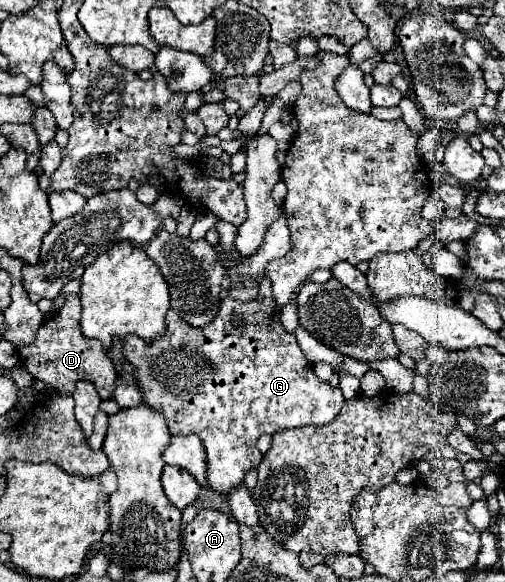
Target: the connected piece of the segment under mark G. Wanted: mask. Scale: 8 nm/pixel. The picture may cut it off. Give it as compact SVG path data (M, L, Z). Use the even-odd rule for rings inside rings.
M278 217L272 227L268 229L268 235L264 237L262 247L248 259L232 265L228 269L228 277L234 279L254 279L258 285L258 295L252 301L236 301L230 297L230 291L226 293L226 297L222 297L220 303L220 311L216 315L216 321L212 321L206 327L192 327L186 321L182 321L182 317L170 309L166 315L166 333L158 337L160 345L164 345L164 353L168 353L168 349L184 349L184 353L188 353L188 357L192 357L192 361L200 361L200 365L204 365L204 369L208 369L208 377L204 377L204 381L200 381L200 389L192 389L192 393L168 393L168 389L164 389L164 385L160 385L160 373L156 373L156 369L152 369L152 353L148 353L148 345L146 341L142 341L136 335L130 335L124 339L124 355L128 359L128 363L134 367L136 371L136 381L138 387L146 399L146 403L154 409L160 411L166 419L166 425L170 429L170 433L196 433L204 445L206 451L206 479L208 479L208 487L220 495L228 495L230 489L236 489L244 483L244 477L250 469L256 469L262 453L258 451L256 443L262 435L272 435L276 431L282 429L292 429L292 427L302 427L302 425L312 425L312 427L320 427L326 425L330 421L336 419L336 415L340 413L342 405L344 405L344 397L340 387L332 387L330 383L322 383L316 375L312 365L308 363L308 359L302 355L298 341L294 335L286 333L282 323L280 323L280 309L272 299L272 289L270 289L270 281L266 279L264 271L266 265L272 259L284 257L288 251L292 249L292 241L290 241L290 231L288 231L288 223L286 217Z

